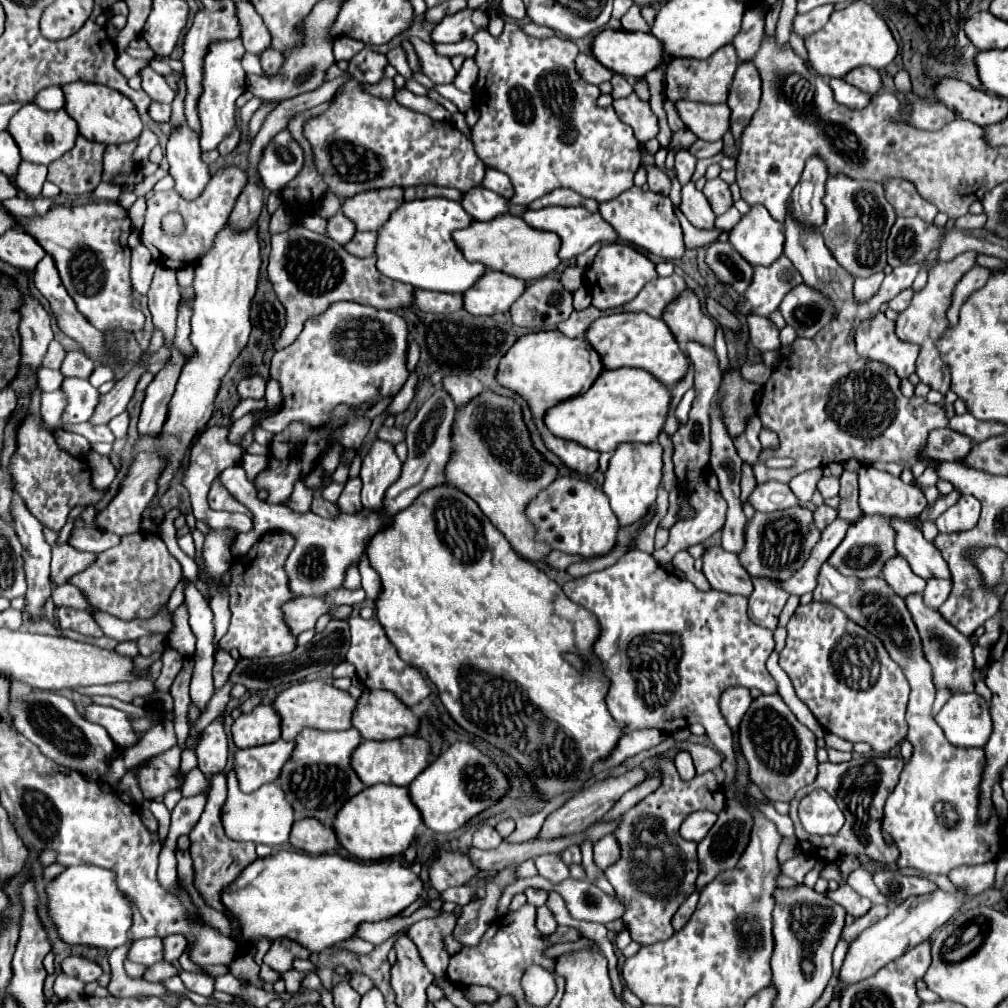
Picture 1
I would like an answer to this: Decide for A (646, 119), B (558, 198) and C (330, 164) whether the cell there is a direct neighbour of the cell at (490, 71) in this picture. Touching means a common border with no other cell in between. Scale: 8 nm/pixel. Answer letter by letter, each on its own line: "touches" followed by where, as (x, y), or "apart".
A: touches (626, 124)
B: touches (566, 188)
C: touches (476, 153)

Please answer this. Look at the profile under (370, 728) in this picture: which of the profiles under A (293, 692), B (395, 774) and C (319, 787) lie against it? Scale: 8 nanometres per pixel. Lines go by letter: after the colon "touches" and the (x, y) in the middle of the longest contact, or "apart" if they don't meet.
A: touches (354, 712)
B: touches (388, 739)
C: touches (359, 732)

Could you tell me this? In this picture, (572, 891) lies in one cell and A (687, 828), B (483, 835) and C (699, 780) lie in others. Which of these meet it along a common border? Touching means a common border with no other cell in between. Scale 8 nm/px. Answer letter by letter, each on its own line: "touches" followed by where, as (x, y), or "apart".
A: apart
B: apart
C: touches (621, 903)

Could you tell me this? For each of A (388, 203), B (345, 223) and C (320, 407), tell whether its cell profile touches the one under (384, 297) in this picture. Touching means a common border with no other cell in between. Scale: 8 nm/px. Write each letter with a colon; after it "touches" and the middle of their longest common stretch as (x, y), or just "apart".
A: apart
B: touches (334, 240)
C: touches (328, 307)

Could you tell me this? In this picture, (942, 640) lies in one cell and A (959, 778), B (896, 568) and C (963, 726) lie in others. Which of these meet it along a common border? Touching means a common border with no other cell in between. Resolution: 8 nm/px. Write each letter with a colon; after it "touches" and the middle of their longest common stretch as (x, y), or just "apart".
A: touches (921, 643)
B: touches (913, 593)
C: touches (962, 691)

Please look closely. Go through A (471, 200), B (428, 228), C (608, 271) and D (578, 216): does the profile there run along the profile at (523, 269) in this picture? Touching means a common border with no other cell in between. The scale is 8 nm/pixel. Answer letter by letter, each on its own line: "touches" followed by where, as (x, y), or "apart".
A: touches (491, 219)
B: touches (460, 247)
C: apart
D: touches (547, 231)

